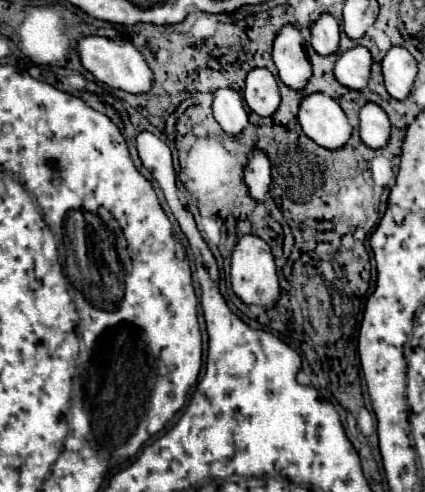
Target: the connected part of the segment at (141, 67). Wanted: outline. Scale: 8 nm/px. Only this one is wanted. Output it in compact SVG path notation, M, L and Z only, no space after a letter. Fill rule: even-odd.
M84 36L76 46L82 66L100 82L132 94L144 94L152 88L152 70L130 40L110 40L104 36Z

